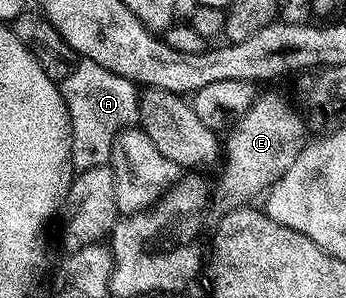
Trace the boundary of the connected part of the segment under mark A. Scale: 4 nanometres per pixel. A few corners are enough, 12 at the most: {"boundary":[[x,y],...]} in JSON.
{"boundary":[[80,59],[58,85],[72,169],[111,164],[140,121],[137,84]]}

